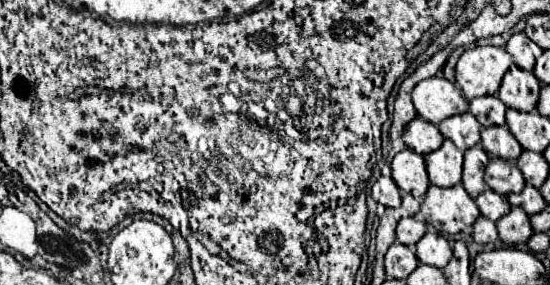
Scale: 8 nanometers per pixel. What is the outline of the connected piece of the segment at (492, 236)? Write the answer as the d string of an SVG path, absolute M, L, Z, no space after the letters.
M480 216L480 218L474 222L472 238L474 238L476 244L492 244L492 242L496 242L496 238L498 238L496 224L494 224L492 220Z

